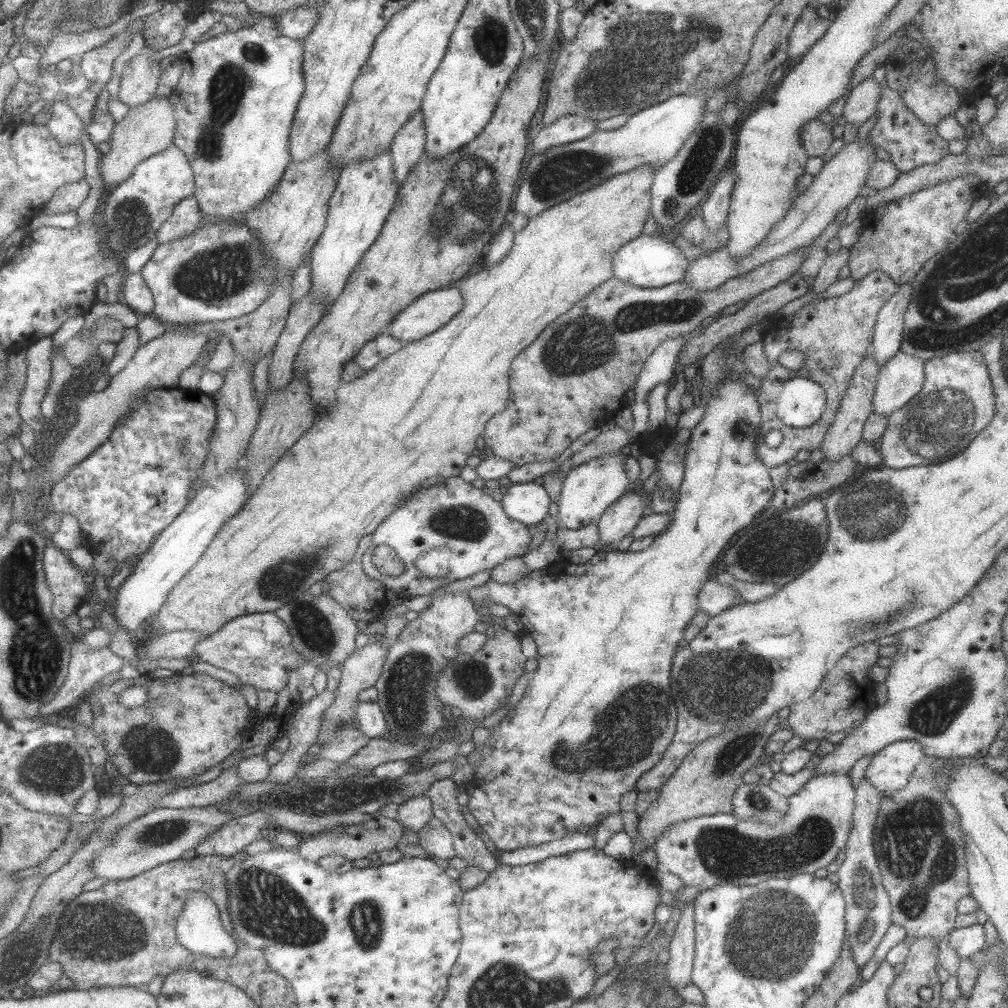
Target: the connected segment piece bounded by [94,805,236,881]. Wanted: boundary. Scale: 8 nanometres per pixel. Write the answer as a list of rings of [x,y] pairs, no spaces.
[[[217,805],[190,808],[158,808],[136,819],[118,831],[116,841],[94,859],[94,872],[98,878],[130,880],[160,865],[181,859],[186,852],[197,848],[212,837],[216,829],[234,819],[236,814],[220,810]]]

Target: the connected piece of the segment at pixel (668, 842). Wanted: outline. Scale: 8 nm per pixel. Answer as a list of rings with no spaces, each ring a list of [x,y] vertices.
[[[828,772],[815,774],[802,786],[802,790],[789,796],[788,813],[774,825],[745,821],[732,813],[698,816],[690,820],[680,820],[668,826],[658,838],[654,849],[658,864],[662,869],[675,874],[685,886],[698,886],[700,893],[718,884],[748,884],[752,886],[772,878],[788,878],[796,873],[814,873],[835,860],[838,852],[846,847],[853,826],[856,806],[856,789],[848,772]]]

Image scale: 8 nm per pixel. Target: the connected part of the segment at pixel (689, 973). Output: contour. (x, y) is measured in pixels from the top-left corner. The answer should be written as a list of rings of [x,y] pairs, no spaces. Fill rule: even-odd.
[[[687,902],[680,908],[682,916],[676,925],[675,936],[669,943],[670,960],[664,966],[667,968],[667,982],[676,991],[692,984],[696,947],[694,902]]]

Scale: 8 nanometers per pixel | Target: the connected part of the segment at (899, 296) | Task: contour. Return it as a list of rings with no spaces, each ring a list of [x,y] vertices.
[[[912,282],[899,285],[898,292],[886,301],[878,313],[876,329],[868,353],[880,367],[901,351],[904,313],[906,307],[910,305],[910,295],[912,295]]]

